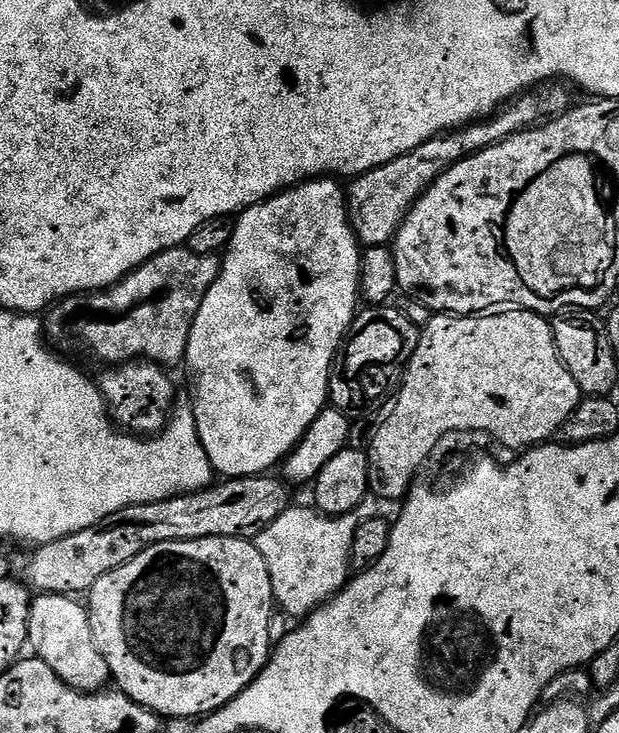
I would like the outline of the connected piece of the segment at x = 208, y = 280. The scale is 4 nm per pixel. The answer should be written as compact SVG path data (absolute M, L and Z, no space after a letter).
M186 246L171 248L151 258L119 284L91 294L77 294L59 301L47 313L46 332L64 344L77 344L108 366L147 358L154 364L185 363L190 326L198 306L222 267L219 255L194 254Z

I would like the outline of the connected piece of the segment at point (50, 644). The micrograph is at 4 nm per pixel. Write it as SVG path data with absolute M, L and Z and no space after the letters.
M37 595L31 601L29 629L34 630L35 639L36 636L40 639L39 659L44 660L46 666L50 666L50 670L54 670L54 674L58 674L58 678L65 680L71 688L77 688L79 692L97 693L107 685L104 683L109 683L110 673L106 666L106 658L102 658L102 654L94 642L94 634L90 630L88 621L88 609L79 599L71 596Z

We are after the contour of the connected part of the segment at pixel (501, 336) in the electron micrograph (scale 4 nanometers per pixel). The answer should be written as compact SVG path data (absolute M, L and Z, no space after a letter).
M513 307L511 310L496 310L491 314L473 314L470 316L457 316L455 314L433 315L432 321L422 329L418 346L412 351L412 357L408 359L402 375L404 375L404 385L401 386L400 393L396 396L396 405L393 406L392 413L381 422L380 429L377 432L375 429L371 433L366 449L368 454L368 486L371 495L381 501L403 501L408 494L408 489L412 487L412 481L415 480L416 473L429 460L433 459L434 453L441 447L439 444L440 439L444 436L444 428L477 428L480 432L489 432L494 439L501 440L508 448L527 450L536 447L538 444L551 441L555 437L552 435L555 432L557 435L563 429L564 423L574 414L574 410L579 406L582 399L578 382L574 382L570 370L566 370L566 366L560 360L551 323L541 313L526 312L523 308L517 307Z

